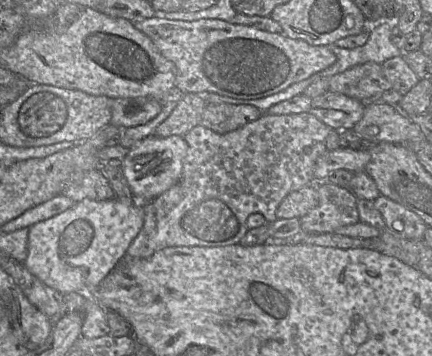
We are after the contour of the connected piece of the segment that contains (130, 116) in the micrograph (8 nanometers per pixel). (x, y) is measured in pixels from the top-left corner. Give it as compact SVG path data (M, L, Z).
M150 97L110 99L111 122L119 128L144 125L162 110L162 103Z

